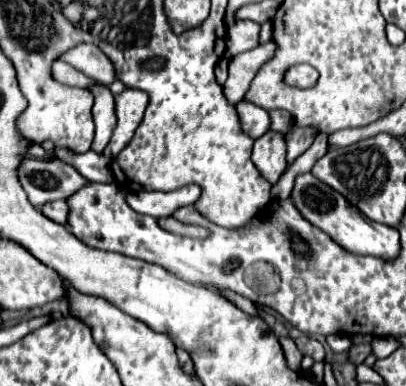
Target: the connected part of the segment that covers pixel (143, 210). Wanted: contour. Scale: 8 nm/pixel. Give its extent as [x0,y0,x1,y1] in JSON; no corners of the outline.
[126,186,200,218]

